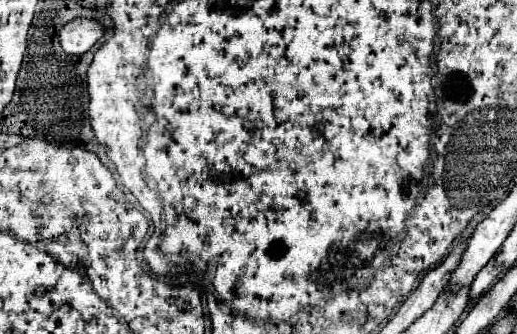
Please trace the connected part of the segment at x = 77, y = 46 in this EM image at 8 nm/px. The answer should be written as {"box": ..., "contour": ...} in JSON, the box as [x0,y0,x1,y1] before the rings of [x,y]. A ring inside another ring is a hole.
{"box":[60,19,106,55],"contour":[[[74,19],[60,31],[60,45],[70,55],[82,55],[106,33],[106,27],[94,19]]]}

